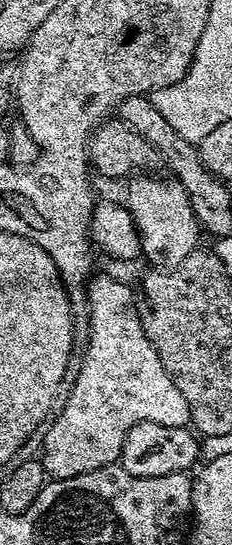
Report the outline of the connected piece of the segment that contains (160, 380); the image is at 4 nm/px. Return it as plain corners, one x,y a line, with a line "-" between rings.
96,275
89,280
87,293
88,346
76,378
75,373
71,378
72,390
63,398
64,406
63,401
59,406
60,414
58,409
43,430
44,446
38,453
45,474
57,481
117,464
130,427
138,423
149,421
183,429
190,422
190,407
186,407
182,391
166,375
162,359
142,327
133,286
131,289
116,277

